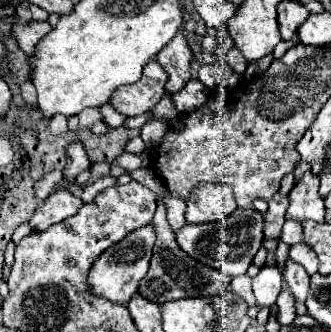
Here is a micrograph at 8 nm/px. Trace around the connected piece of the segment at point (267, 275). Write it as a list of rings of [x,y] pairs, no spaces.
[[[265,265],[259,271],[259,275],[253,277],[253,295],[257,299],[253,307],[255,315],[263,307],[273,307],[279,293],[281,293],[281,273],[275,265]]]

